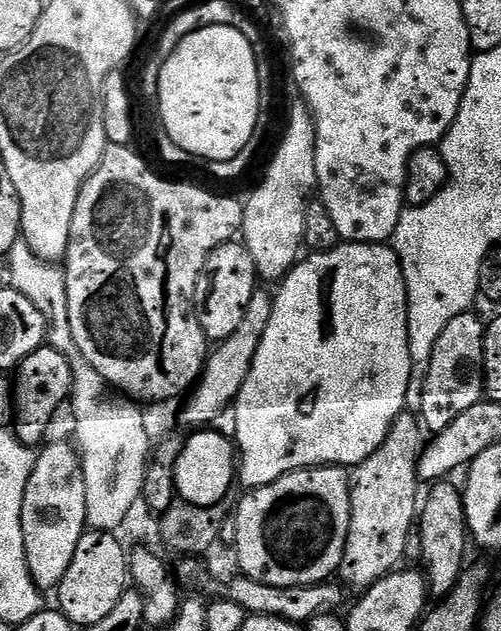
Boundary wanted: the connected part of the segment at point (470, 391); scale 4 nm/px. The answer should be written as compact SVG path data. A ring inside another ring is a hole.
M470 311L463 315L455 315L447 327L443 327L443 335L439 335L439 343L435 343L435 351L427 354L427 379L423 383L423 399L419 410L420 420L430 434L436 435L443 432L463 411L483 400L485 397L485 326L484 320L476 317L476 312Z

